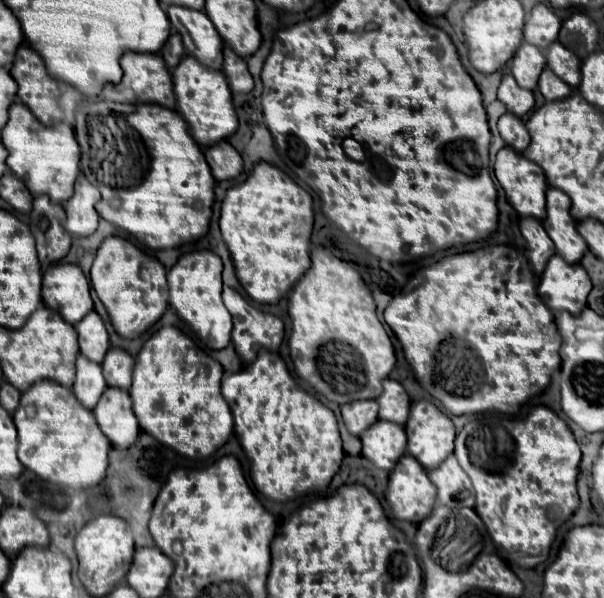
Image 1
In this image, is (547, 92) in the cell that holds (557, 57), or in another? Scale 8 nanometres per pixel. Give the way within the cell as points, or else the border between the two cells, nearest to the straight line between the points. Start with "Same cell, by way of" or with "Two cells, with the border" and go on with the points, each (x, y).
Two cells, with the border (547, 67), (575, 91)

